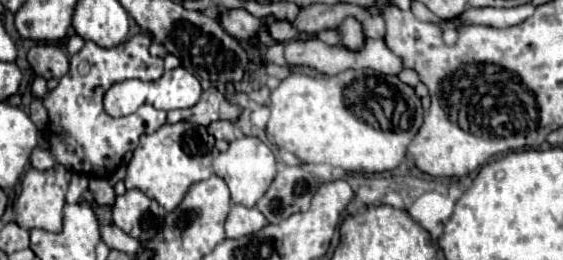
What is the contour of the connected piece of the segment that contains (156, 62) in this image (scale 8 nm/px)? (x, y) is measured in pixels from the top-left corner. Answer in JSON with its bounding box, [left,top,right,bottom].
[31,33,167,175]

